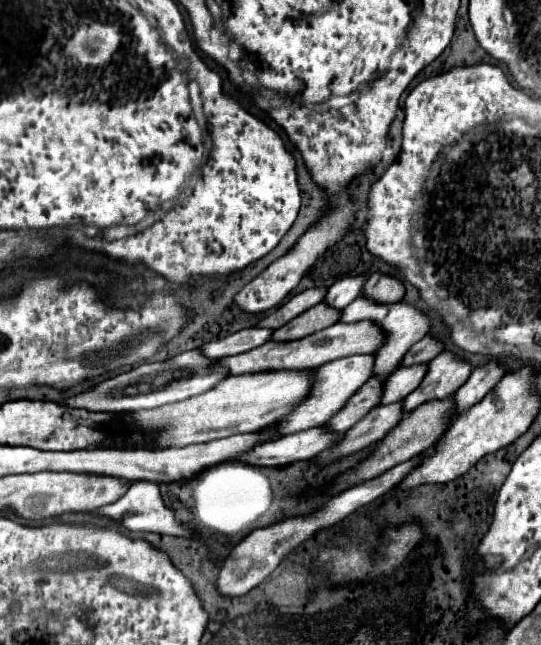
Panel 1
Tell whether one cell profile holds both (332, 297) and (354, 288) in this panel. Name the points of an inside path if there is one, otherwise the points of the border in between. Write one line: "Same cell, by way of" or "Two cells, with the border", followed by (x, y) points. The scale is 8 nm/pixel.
Same cell, by way of (333, 293), (351, 286)

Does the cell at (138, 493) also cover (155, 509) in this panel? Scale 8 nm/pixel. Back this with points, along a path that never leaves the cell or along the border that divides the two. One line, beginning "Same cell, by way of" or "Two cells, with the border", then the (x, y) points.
Same cell, by way of (149, 502)

